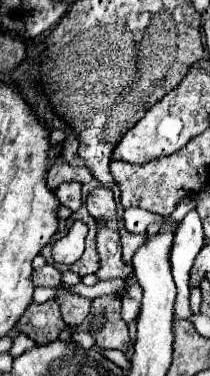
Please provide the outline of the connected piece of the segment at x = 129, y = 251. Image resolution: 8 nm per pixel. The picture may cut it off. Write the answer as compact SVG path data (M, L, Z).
M122 225L122 231L120 231L120 239L122 239L122 247L124 247L124 263L132 265L132 255L136 253L136 249L140 249L144 245L144 239L148 239L146 235L140 235L140 233L130 233L124 225Z

